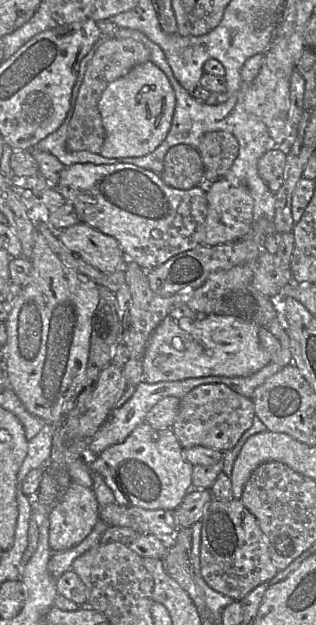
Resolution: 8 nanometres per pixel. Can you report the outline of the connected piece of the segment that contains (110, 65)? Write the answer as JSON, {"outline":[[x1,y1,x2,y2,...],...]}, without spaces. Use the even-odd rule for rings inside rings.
{"outline":[[106,38,90,60,76,98,73,116,70,120,66,148,69,151,89,151,99,154,105,140,105,130,98,109,98,102,107,86,126,75,133,67,150,60,148,48,131,38]]}

